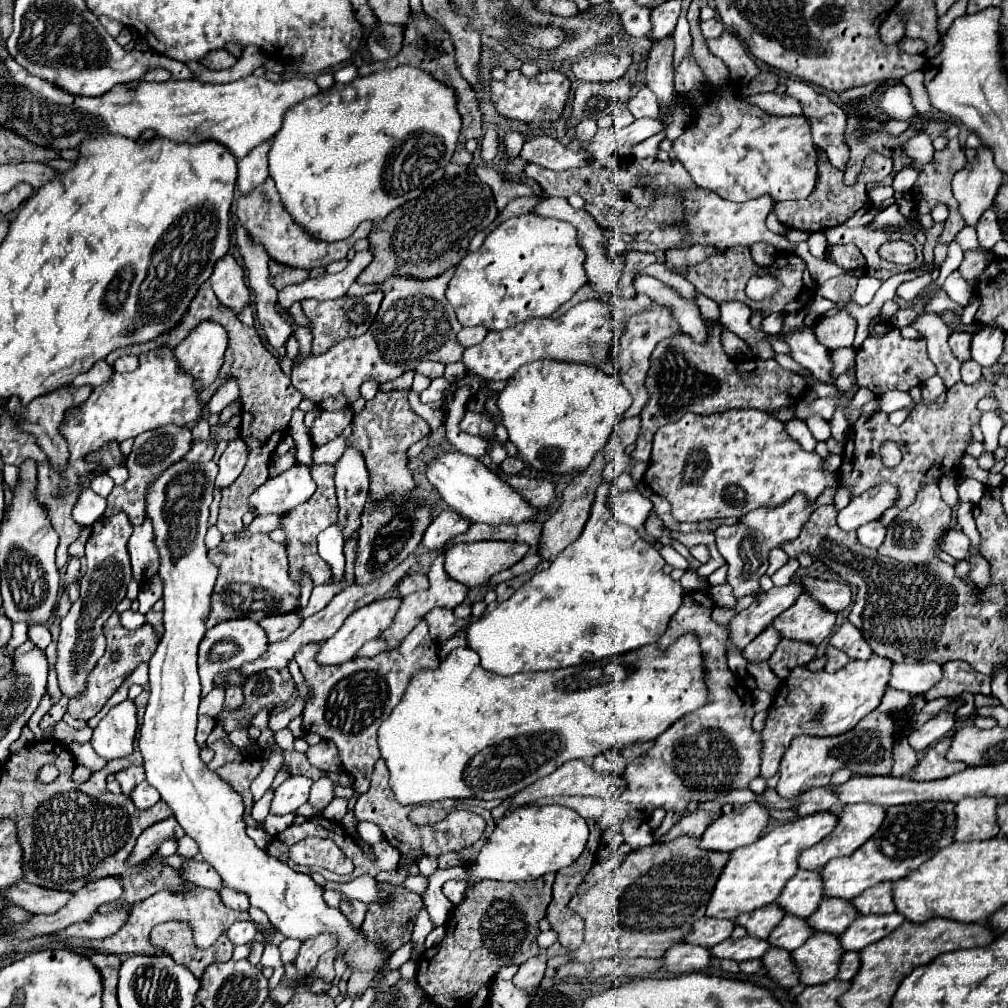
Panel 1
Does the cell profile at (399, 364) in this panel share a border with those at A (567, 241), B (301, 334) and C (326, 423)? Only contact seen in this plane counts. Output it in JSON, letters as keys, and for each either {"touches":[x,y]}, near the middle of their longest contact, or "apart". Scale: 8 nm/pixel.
{"A":{"touches":[449,301]},"B":{"touches":[303,360]},"C":{"touches":[335,410]}}

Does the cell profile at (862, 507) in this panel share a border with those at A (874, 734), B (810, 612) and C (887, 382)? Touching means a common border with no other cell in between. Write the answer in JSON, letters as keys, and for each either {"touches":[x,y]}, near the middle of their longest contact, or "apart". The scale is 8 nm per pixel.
{"A":"apart","B":"apart","C":"apart"}

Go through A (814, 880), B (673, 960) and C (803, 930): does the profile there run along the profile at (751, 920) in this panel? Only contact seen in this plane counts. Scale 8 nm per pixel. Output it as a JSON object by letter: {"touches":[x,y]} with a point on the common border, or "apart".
{"A":{"touches":[781,906]},"B":"apart","C":{"touches":[776,925]}}

